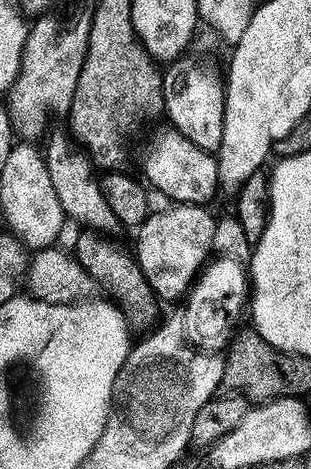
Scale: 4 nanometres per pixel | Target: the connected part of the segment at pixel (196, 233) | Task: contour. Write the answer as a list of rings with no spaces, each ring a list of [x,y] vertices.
[[[170,204],[170,209],[150,212],[149,218],[135,231],[137,237],[137,253],[135,260],[153,292],[162,302],[177,303],[189,293],[197,280],[203,266],[209,261],[213,252],[213,236],[216,233],[217,221],[208,213],[204,204]]]

